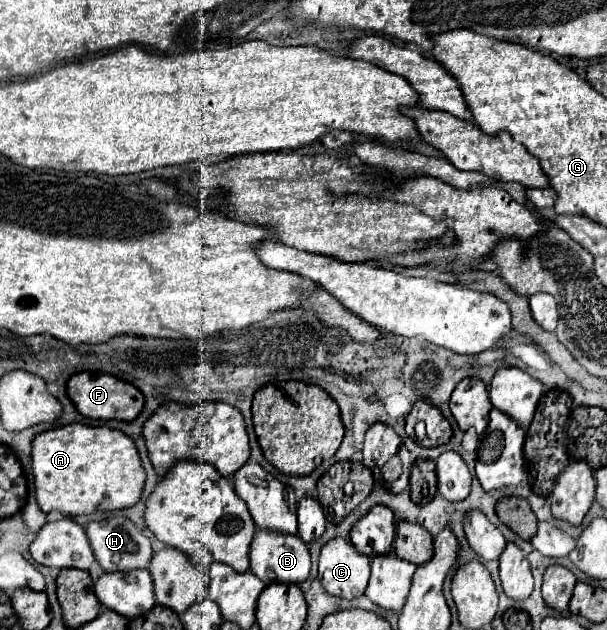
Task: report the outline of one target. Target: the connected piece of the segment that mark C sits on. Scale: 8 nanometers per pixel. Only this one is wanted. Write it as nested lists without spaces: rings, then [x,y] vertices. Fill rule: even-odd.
[[[332,539],[322,547],[318,581],[322,587],[340,599],[362,597],[368,587],[370,559],[354,551],[348,539]]]

